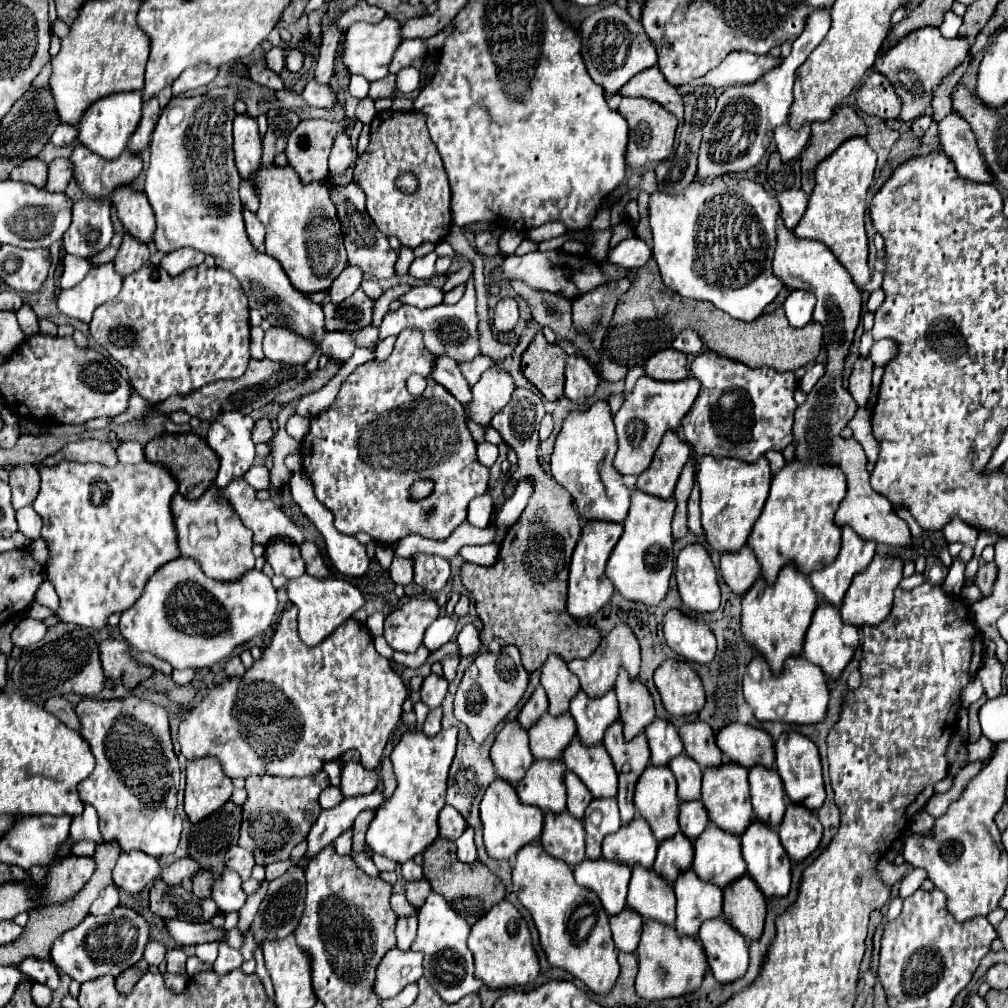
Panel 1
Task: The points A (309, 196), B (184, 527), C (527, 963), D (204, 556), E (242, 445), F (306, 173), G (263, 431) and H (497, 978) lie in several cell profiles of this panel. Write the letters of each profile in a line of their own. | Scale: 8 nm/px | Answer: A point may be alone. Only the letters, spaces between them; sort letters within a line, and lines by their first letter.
A
B D
C H
E
F
G

